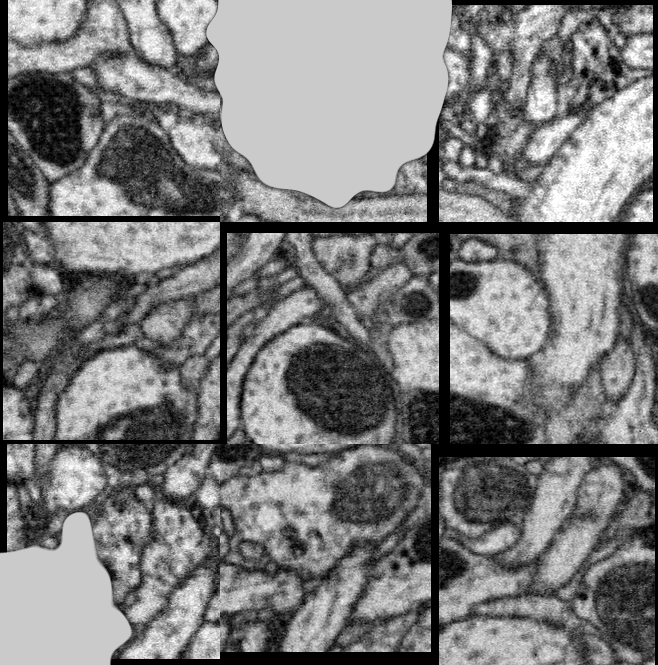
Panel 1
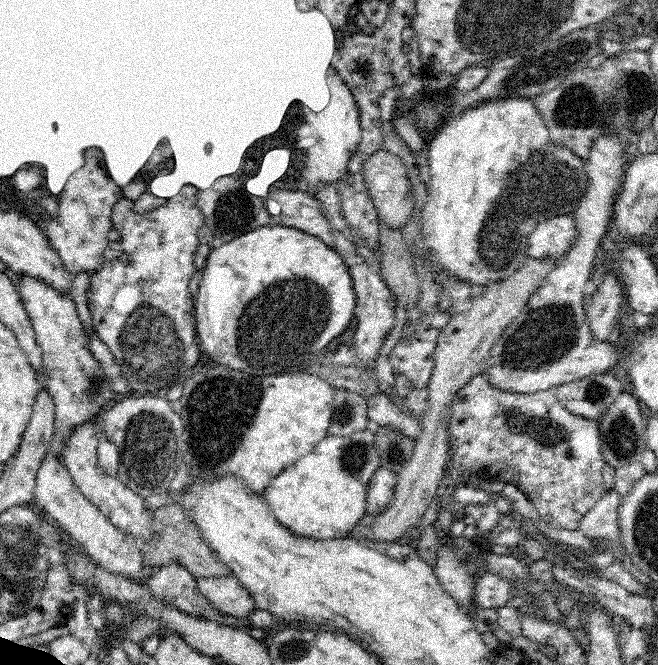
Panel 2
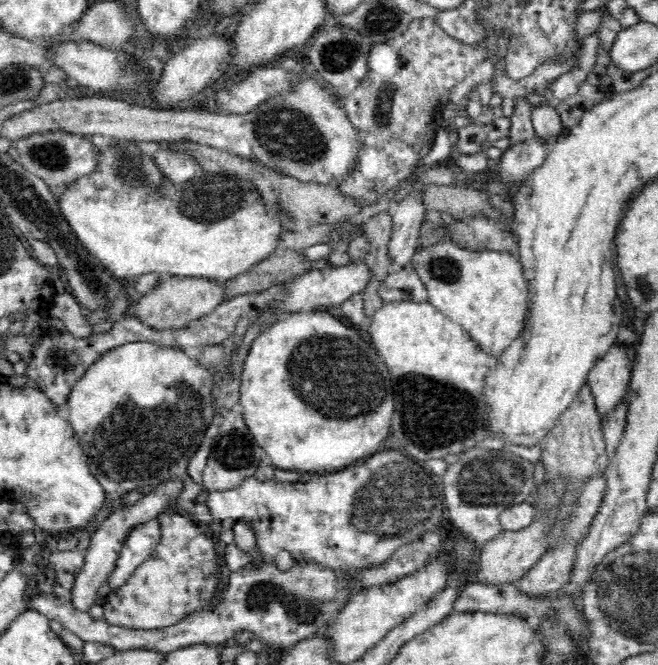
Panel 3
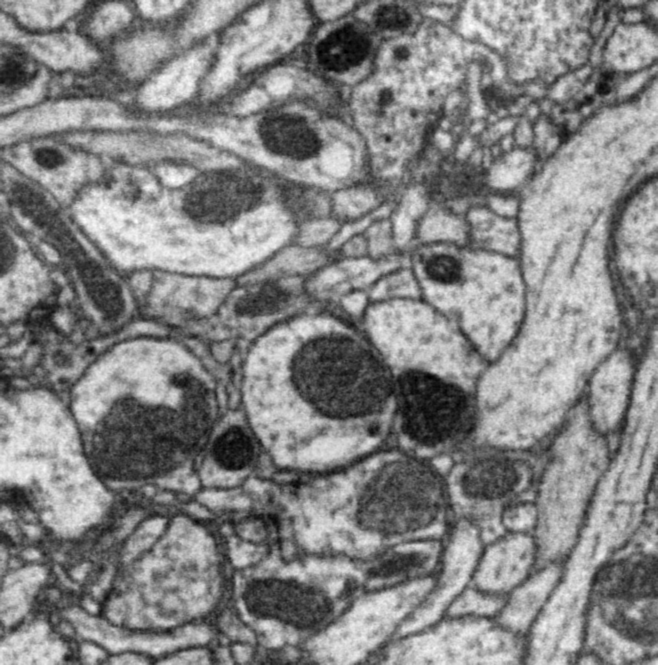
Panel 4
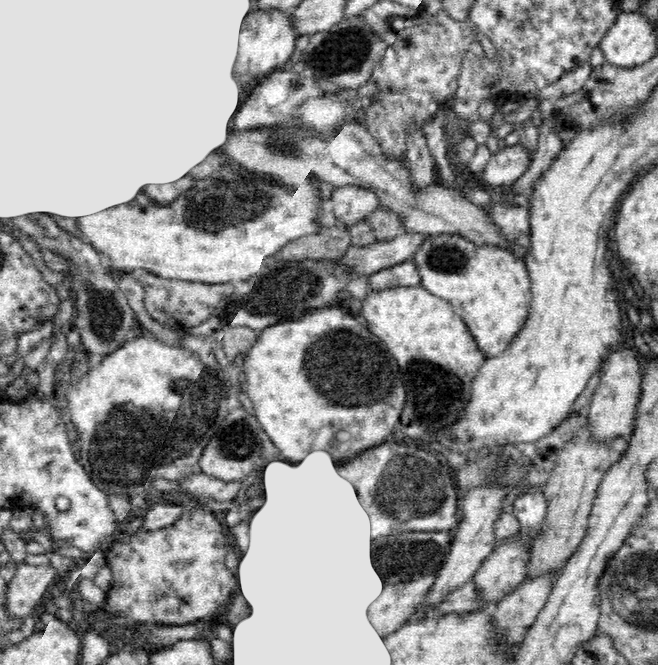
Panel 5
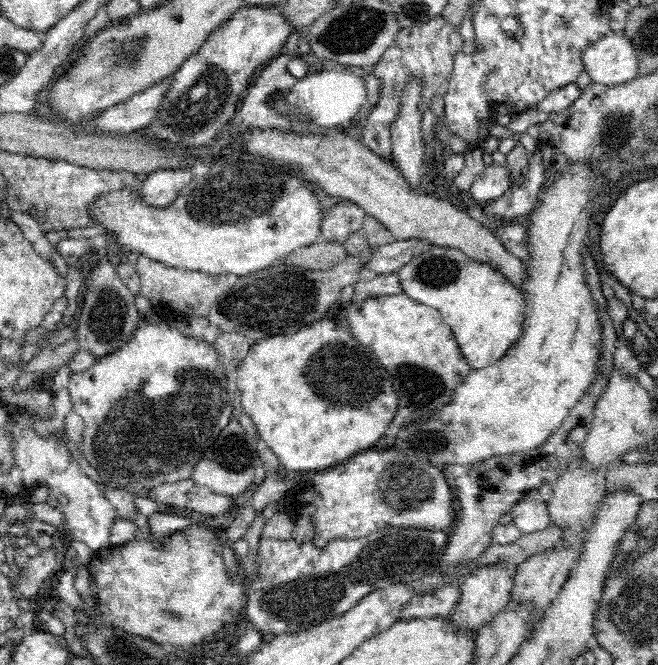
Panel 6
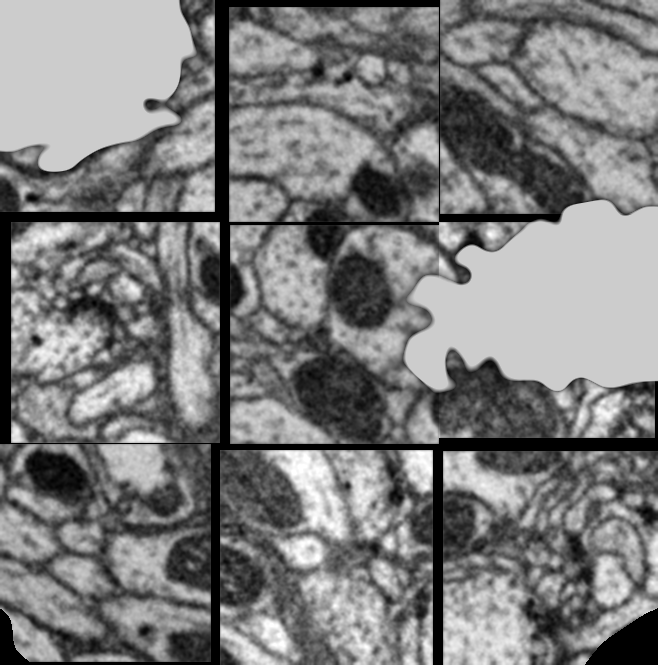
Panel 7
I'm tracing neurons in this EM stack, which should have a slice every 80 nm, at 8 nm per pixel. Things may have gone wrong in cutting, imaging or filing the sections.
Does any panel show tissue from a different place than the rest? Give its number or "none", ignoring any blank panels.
none

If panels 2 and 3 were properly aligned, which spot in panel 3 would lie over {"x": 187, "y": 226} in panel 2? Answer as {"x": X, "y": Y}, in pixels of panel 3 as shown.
{"x": 256, "y": 496}

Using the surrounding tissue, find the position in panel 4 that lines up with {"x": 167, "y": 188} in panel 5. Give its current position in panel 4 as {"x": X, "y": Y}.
{"x": 172, "y": 179}

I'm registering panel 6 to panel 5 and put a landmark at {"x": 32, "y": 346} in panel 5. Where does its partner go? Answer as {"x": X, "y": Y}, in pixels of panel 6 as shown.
{"x": 34, "y": 339}

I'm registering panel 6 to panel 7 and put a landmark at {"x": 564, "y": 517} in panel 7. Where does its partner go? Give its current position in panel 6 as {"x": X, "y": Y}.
{"x": 46, "y": 423}

